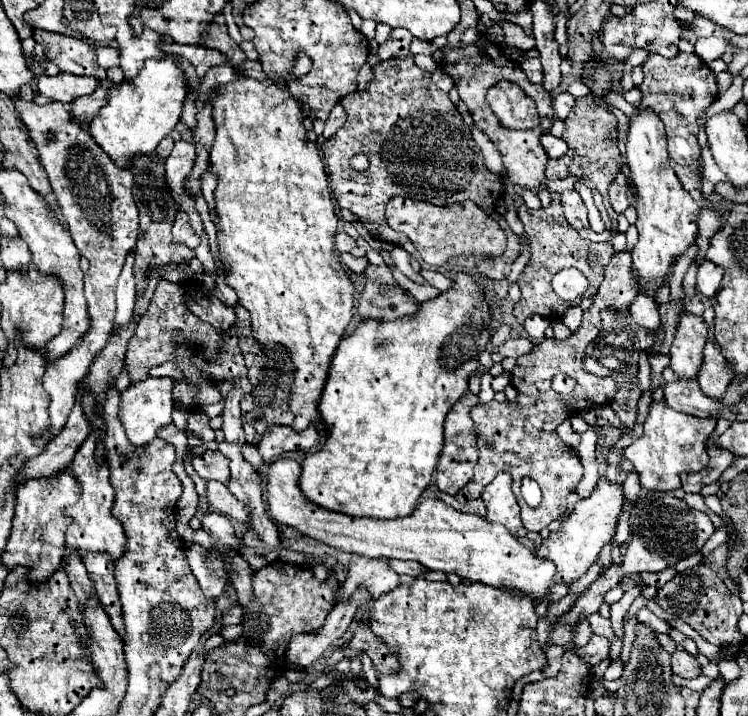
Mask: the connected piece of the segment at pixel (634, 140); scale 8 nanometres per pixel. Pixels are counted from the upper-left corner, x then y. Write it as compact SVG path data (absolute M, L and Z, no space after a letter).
M636 107L636 113L630 115L630 135L628 135L628 141L626 141L626 155L628 155L628 163L630 163L630 177L636 185L636 203L634 203L634 207L638 211L638 221L636 221L638 243L632 251L632 267L640 275L640 291L646 291L648 295L654 295L654 291L662 285L664 277L670 273L672 257L680 257L686 251L686 247L694 241L694 237L698 233L696 217L700 213L700 207L690 197L690 193L682 187L674 169L670 167L670 157L668 157L668 151L666 151L666 137L664 137L664 123L648 107L646 109Z

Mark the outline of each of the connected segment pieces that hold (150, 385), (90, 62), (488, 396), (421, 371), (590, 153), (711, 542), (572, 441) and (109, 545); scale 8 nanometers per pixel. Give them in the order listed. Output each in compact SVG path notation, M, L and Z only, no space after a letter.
M150 377L146 381L130 385L122 395L120 395L120 421L122 427L130 439L130 443L138 449L146 447L152 439L158 437L158 431L164 429L166 425L172 425L172 409L174 409L174 399L172 399L172 379L170 377Z
M34 29L34 39L44 47L46 57L54 61L62 73L106 79L106 71L98 65L96 53L84 41L44 29Z
M486 371L486 373L482 373L480 375L480 379L482 379L482 391L480 391L480 403L486 403L486 401L492 401L494 399L494 391L492 391L492 375Z
M458 273L454 287L446 293L440 293L436 299L422 303L416 315L410 317L400 317L396 321L362 321L350 335L346 335L336 353L334 359L330 363L330 371L318 403L318 413L326 425L326 441L322 451L314 451L314 453L306 453L304 461L302 461L302 475L300 475L300 489L304 491L306 499L310 499L312 503L328 509L328 511L336 511L336 513L344 513L344 515L352 515L352 517L374 517L374 519L398 519L398 517L406 517L414 511L414 507L418 505L420 495L424 493L424 489L430 485L432 475L434 475L434 467L440 459L440 451L444 447L444 419L448 415L448 411L452 409L452 405L468 391L468 377L472 373L478 371L480 363L478 363L478 355L480 351L486 349L488 339L490 339L490 331L492 331L492 319L488 313L488 303L484 301L484 291L480 285L476 285L468 275Z
M592 95L576 99L576 105L566 119L566 129L564 129L564 135L562 135L562 139L568 143L570 149L564 157L546 163L546 179L556 181L556 179L570 177L570 175L586 177L602 193L604 203L606 203L608 185L612 183L614 175L620 171L620 165L622 165L616 141L612 141L612 137L616 137L616 127L618 127L616 117L608 109L598 107L594 103Z
M722 526L713 533L713 535L703 545L700 551L702 552L704 557L706 557L711 552L711 550L715 549L720 544L726 542L727 539L728 539L728 534L726 531L726 527Z
M570 419L562 421L562 425L558 427L558 435L560 435L560 439L562 439L562 441L566 441L570 447L576 447L576 445L580 443L580 435L572 429Z
M94 429L86 437L86 441L80 445L80 449L76 451L76 457L72 463L72 475L80 483L82 493L80 493L78 503L66 511L66 515L72 519L72 523L66 531L66 545L68 545L68 549L76 549L80 555L84 555L88 551L106 551L114 559L118 559L124 551L126 535L124 535L124 529L118 523L118 519L114 519L114 515L112 515L114 489L108 479L108 475L110 475L108 461L106 459L98 461L98 457L96 457L96 447L98 447L100 435L102 435L102 431Z

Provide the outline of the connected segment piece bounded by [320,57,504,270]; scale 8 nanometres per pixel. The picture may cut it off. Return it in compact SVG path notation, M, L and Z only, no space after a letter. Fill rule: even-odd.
M412 57L382 61L372 67L372 73L374 73L374 77L362 93L350 93L342 99L342 107L346 109L346 123L342 129L338 129L336 135L332 135L320 147L322 155L324 155L324 163L328 165L328 181L332 187L332 197L338 201L340 207L350 209L358 217L358 221L368 229L368 233L372 237L398 245L422 262L422 268L434 270L420 259L418 252L406 235L401 235L388 225L384 219L386 203L396 195L424 199L434 205L470 199L478 207L482 207L488 215L496 215L494 205L502 197L504 183L500 181L498 175L494 175L486 169L486 165L480 157L480 149L474 145L470 129L468 129L468 125L464 125L462 115L458 115L458 109L450 101L448 93L440 91L432 83L430 75L414 65ZM356 153L364 153L370 161L370 167L362 173L356 173L350 167L350 159Z

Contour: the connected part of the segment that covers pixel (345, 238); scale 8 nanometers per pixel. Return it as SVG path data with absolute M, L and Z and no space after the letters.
M340 231L340 233L336 233L336 237L334 237L334 243L336 243L336 249L338 249L338 253L346 253L346 251L352 251L354 247L356 247L356 241L348 235L348 233L344 233L344 231Z

